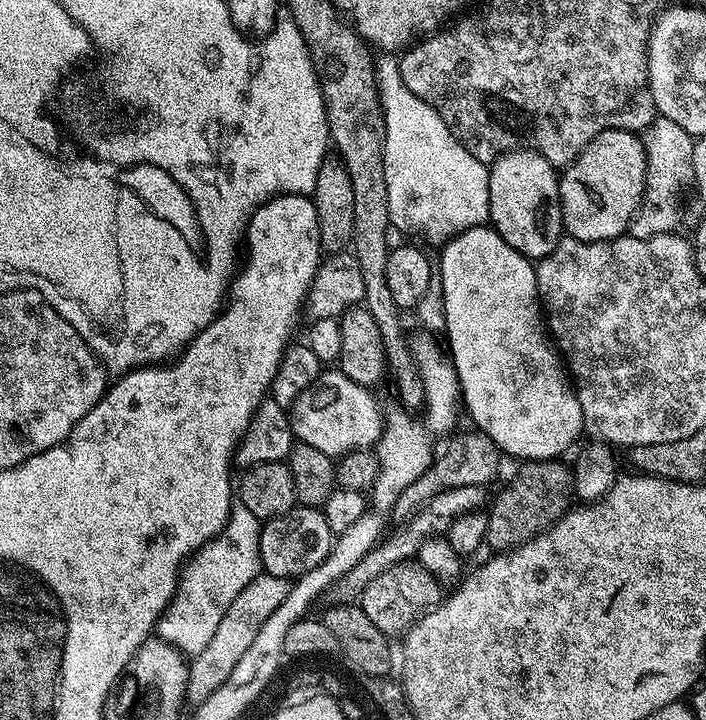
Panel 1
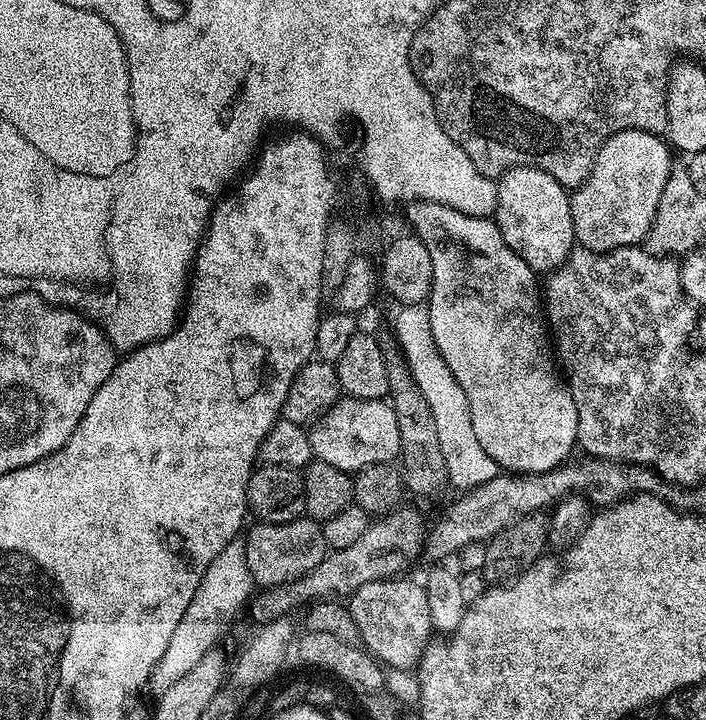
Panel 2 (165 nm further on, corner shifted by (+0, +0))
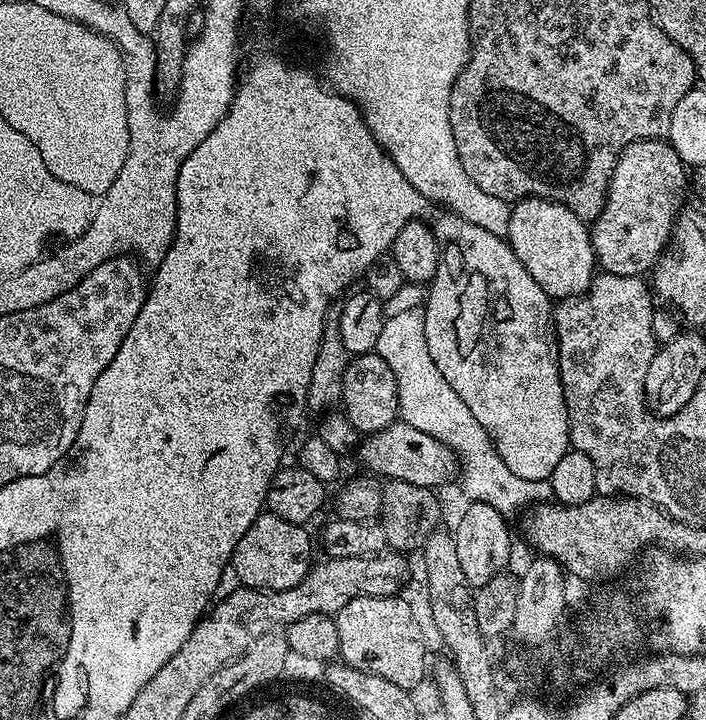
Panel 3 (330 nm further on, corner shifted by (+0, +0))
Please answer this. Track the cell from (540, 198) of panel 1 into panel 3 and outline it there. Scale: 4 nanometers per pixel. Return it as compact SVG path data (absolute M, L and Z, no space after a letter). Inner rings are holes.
M528 196L515 201L511 205L506 239L514 254L518 254L518 262L530 270L530 278L542 286L549 298L562 301L567 296L582 294L597 275L596 251L592 249L589 225L578 219L569 208L553 200Z

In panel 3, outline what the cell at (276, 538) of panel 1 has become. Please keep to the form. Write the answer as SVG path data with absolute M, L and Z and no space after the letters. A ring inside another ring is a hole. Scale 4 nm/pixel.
M265 511L253 522L250 530L238 538L238 546L230 561L231 568L238 570L241 585L245 588L265 588L268 592L298 586L314 563L308 530L303 524L286 522L286 518L278 518L272 512Z

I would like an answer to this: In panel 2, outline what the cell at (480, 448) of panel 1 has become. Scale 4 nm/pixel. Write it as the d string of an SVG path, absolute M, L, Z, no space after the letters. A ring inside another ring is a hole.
M397 510L375 519L353 545L329 551L322 562L302 578L273 588L260 588L247 605L246 612L257 620L257 625L263 626L291 617L295 608L303 609L321 600L342 600L351 597L368 582L403 575L419 554L421 556L426 542L426 528L424 530L423 524L417 522L412 513L404 511Z

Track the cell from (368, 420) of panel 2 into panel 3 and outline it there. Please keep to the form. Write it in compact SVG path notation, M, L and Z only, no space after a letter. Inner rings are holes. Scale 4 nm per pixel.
M403 422L365 435L358 448L359 454L369 473L388 480L410 482L419 488L439 489L439 484L446 483L451 476L453 479L458 472L455 452L438 442L438 438L430 438L430 434L422 434L422 430L414 430L414 426Z

